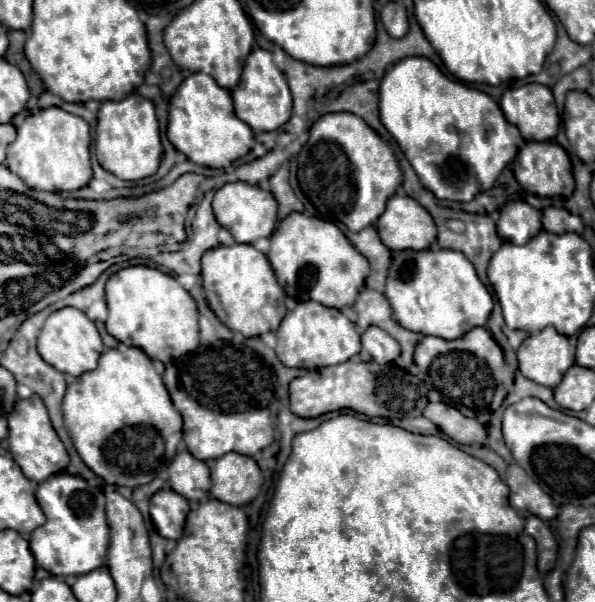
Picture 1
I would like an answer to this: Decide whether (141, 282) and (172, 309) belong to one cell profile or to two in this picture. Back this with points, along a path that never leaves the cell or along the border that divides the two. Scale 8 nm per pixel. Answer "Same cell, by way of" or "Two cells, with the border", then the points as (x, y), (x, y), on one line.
Same cell, by way of (153, 294)

